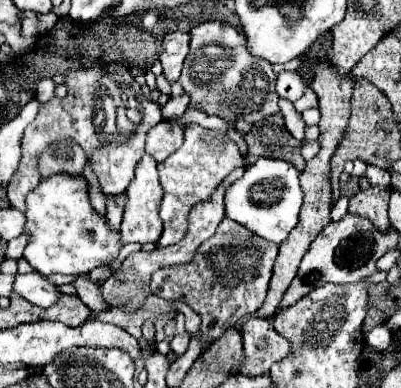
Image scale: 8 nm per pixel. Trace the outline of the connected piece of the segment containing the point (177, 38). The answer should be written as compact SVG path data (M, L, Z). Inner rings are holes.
M182 31L168 33L162 41L162 47L164 47L164 53L160 55L162 73L168 79L168 83L172 85L174 81L178 81L182 63L188 55L188 33L182 33Z

